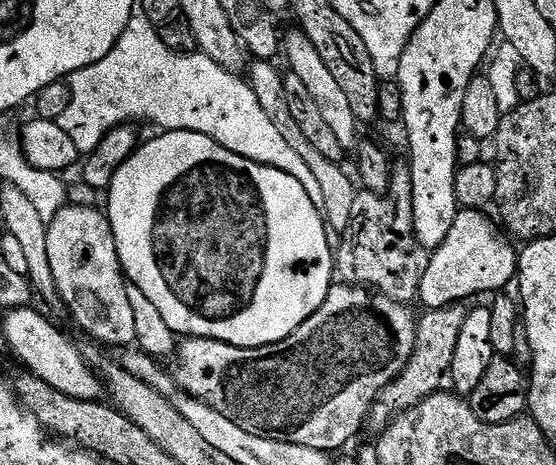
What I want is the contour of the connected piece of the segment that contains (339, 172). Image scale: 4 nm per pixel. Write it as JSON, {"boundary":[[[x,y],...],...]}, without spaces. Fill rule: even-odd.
{"boundary":[[[269,61],[254,62],[247,71],[248,82],[252,86],[255,97],[259,97],[259,105],[263,105],[263,113],[267,113],[267,117],[271,117],[271,121],[275,121],[275,129],[279,129],[279,133],[283,137],[287,137],[287,145],[291,145],[291,149],[295,149],[295,153],[299,153],[299,157],[303,157],[303,161],[307,161],[307,169],[311,169],[315,181],[318,182],[323,192],[323,205],[320,210],[323,212],[326,228],[333,233],[345,231],[351,221],[351,208],[355,206],[358,188],[355,183],[353,187],[342,164],[327,161],[327,158],[323,157],[323,154],[319,153],[310,141],[307,141],[302,129],[299,129],[298,122],[291,115],[284,88],[285,75],[277,72],[273,66],[274,64]]]}

